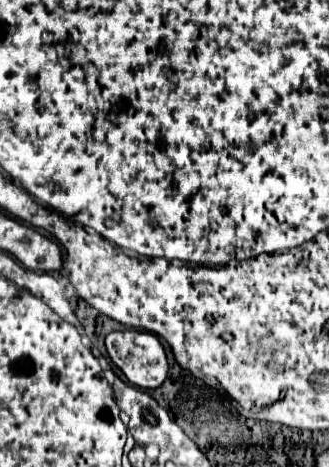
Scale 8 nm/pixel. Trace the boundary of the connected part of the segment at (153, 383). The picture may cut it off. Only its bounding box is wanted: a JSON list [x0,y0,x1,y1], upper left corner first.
[105,329,169,389]

